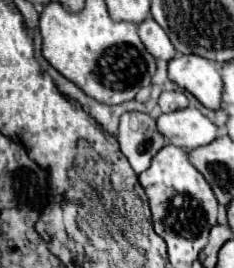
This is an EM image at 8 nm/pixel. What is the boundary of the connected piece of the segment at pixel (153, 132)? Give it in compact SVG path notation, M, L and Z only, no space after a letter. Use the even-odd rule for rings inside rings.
M124 113L116 135L122 153L136 173L150 167L152 157L164 147L164 137L156 129L156 119L144 113Z

